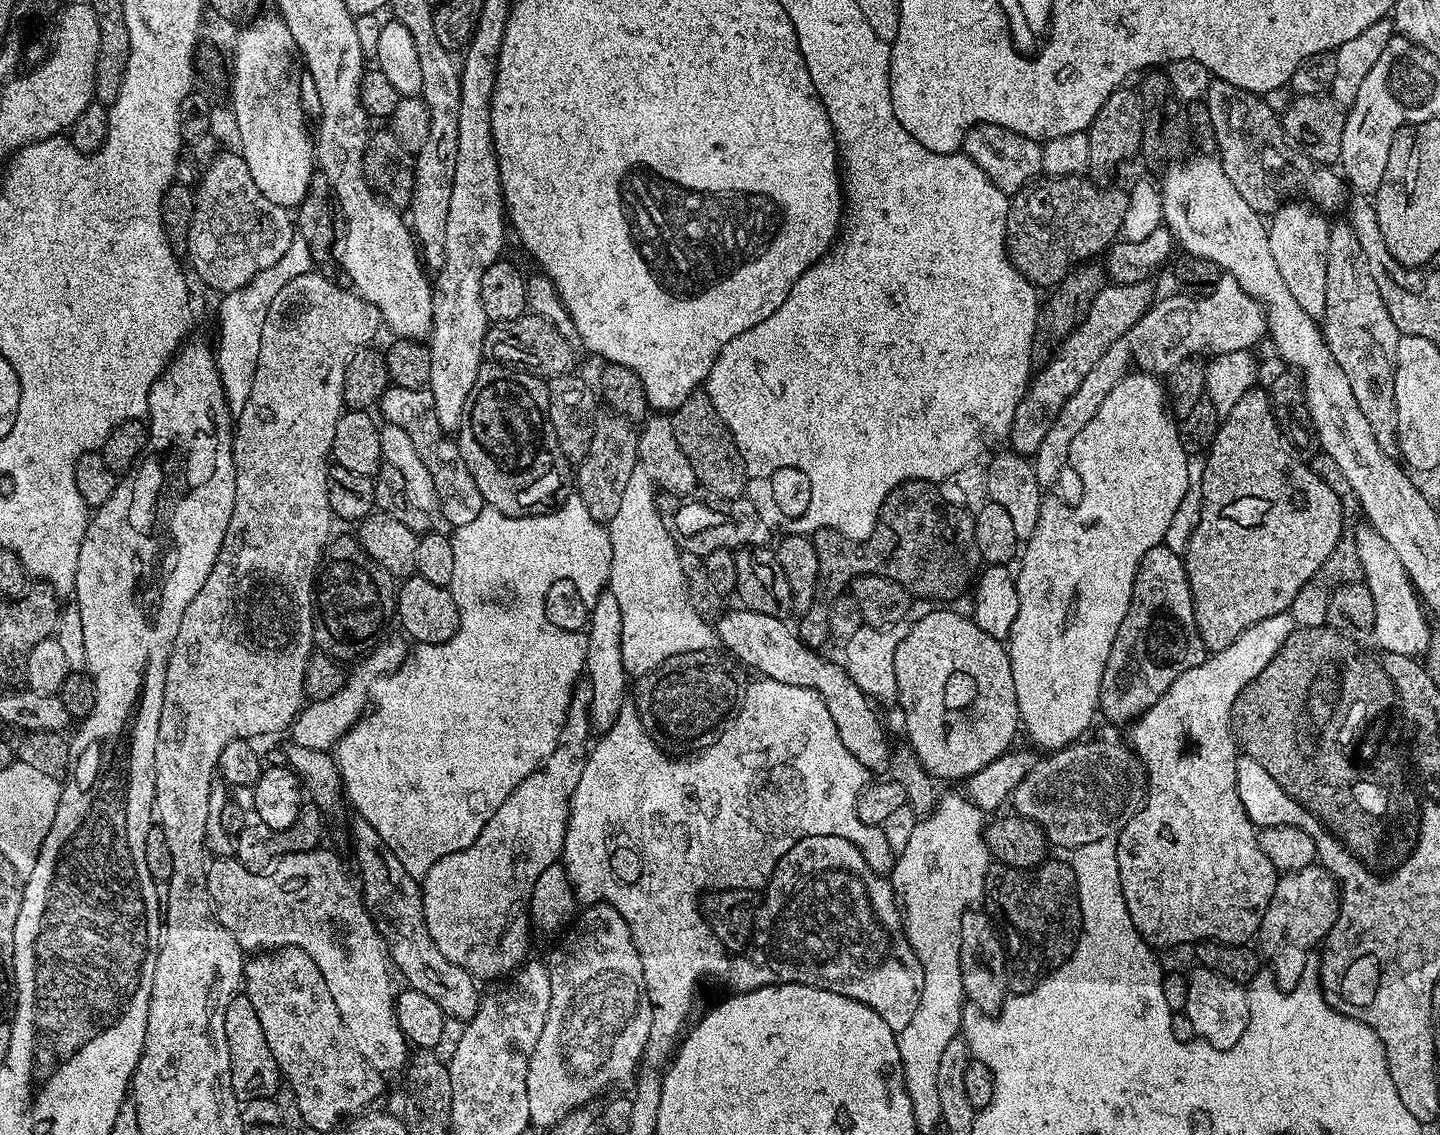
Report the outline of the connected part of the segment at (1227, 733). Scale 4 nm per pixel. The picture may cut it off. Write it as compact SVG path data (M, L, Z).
M1291 611L1274 614L1270 618L1264 618L1262 622L1254 622L1254 626L1250 626L1250 630L1238 634L1238 638L1234 638L1234 642L1230 646L1226 646L1226 650L1218 650L1211 653L1201 664L1186 670L1186 674L1174 678L1174 686L1170 686L1170 690L1166 690L1166 694L1162 698L1158 698L1158 702L1154 702L1154 706L1146 709L1135 723L1127 729L1127 731L1129 730L1129 738L1127 737L1127 739L1130 741L1132 751L1139 756L1141 764L1146 766L1147 796L1144 807L1138 810L1138 814L1134 814L1134 818L1128 820L1128 824L1115 837L1118 874L1120 875L1122 894L1126 898L1126 910L1130 910L1130 918L1134 922L1138 934L1153 949L1176 948L1179 944L1192 946L1197 942L1247 945L1251 941L1248 939L1251 936L1253 939L1259 933L1263 915L1266 914L1266 908L1270 905L1271 895L1274 894L1278 873L1276 867L1270 862L1270 858L1266 858L1266 854L1262 850L1258 839L1258 829L1255 824L1250 822L1250 818L1244 812L1240 795L1236 789L1238 745L1230 727L1232 707L1240 691L1251 680L1258 678L1258 674L1262 674L1262 670L1266 670L1266 666L1274 658L1274 654L1278 654L1282 642L1286 642L1289 634L1296 631L1296 629L1297 626L1292 621Z

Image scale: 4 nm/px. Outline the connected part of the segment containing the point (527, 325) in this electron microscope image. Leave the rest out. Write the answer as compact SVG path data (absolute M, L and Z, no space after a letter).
M525 314L512 320L509 324L497 324L489 327L484 339L484 355L489 361L497 360L500 364L512 364L517 369L531 372L532 375L541 378L551 378L553 376L567 376L573 371L572 368L572 348L569 337L560 333L546 318Z

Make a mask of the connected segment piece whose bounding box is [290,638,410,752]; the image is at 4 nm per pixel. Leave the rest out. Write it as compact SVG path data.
M381 639L376 647L359 661L360 669L353 676L351 673L345 679L344 688L338 690L338 694L334 694L334 698L305 703L300 710L300 715L290 725L291 743L310 746L310 750L322 750L323 752L335 749L341 738L360 721L361 716L365 715L370 704L370 689L373 680L398 670L409 652L410 648L407 648L400 640Z

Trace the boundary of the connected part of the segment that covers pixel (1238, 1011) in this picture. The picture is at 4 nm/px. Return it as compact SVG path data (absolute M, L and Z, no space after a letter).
M1193 967L1193 972L1187 973L1188 993L1183 1008L1183 1015L1188 1015L1188 1024L1204 1040L1215 1048L1234 1046L1246 1034L1246 1026L1250 1022L1252 1001L1245 985L1235 984L1230 978L1222 978L1209 968Z

